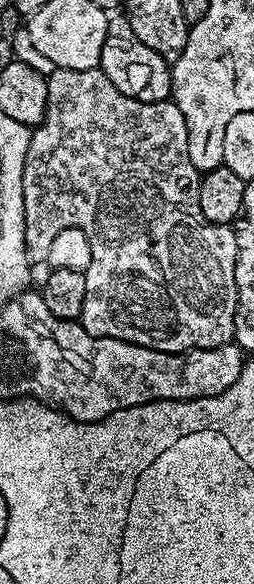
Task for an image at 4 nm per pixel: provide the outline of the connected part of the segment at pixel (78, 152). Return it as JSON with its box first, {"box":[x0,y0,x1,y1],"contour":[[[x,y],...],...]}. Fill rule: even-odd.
{"box":[25,68,238,354],"contour":[[[99,68],[97,70],[59,70],[56,69],[47,77],[48,108],[46,119],[39,126],[33,127],[30,146],[25,147],[26,174],[29,181],[36,187],[36,210],[44,211],[43,202],[57,202],[54,210],[74,210],[74,214],[66,214],[70,222],[78,222],[80,228],[88,236],[92,244],[92,264],[86,272],[90,276],[90,302],[98,306],[98,302],[106,302],[106,306],[118,306],[118,310],[106,310],[106,314],[86,314],[82,326],[94,338],[115,338],[121,342],[137,342],[160,352],[169,354],[185,354],[187,350],[211,350],[217,346],[228,346],[234,342],[236,328],[236,312],[238,311],[238,289],[236,288],[236,262],[238,260],[238,245],[236,236],[230,226],[212,224],[201,211],[200,206],[200,171],[192,164],[188,156],[188,128],[184,120],[184,112],[172,100],[164,102],[141,102],[132,96],[124,96],[112,80]]]}

